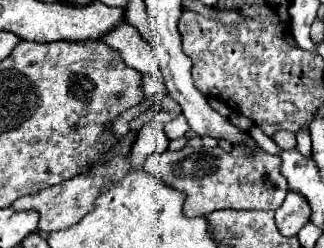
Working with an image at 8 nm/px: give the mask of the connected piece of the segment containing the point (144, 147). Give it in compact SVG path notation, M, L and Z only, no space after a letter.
M148 122L136 136L136 142L130 150L130 156L136 158L146 158L150 154L158 154L168 150L168 138L164 134L164 126L160 122Z

